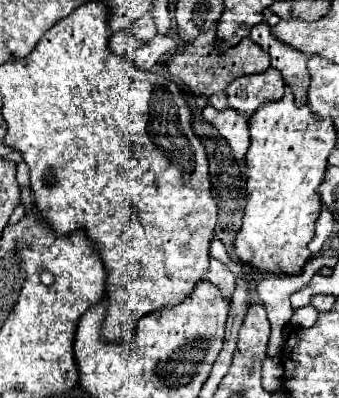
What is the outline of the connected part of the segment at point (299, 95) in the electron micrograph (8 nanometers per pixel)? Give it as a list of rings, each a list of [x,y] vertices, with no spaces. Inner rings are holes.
[[[261,22],[259,26],[251,28],[249,38],[263,46],[263,50],[271,56],[271,66],[277,68],[285,82],[291,86],[295,100],[299,104],[307,102],[307,86],[309,86],[309,72],[307,72],[307,56],[301,50],[295,50],[293,46],[287,46],[285,42],[279,42],[271,34],[271,26],[267,22]]]

